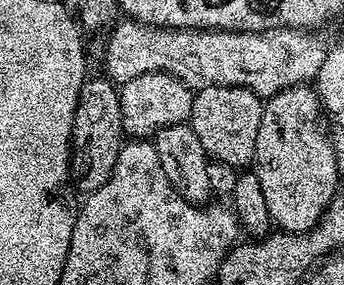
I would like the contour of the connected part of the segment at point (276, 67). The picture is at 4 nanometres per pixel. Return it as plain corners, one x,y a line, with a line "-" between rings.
121,18
113,24
109,34
109,41
105,44
104,75
118,86
131,82
131,78
139,78
139,74
170,72
194,90
207,86
239,86
262,98
316,81
327,51
327,44
317,37
320,35
316,31
280,26
264,32
219,32
211,28
156,28

